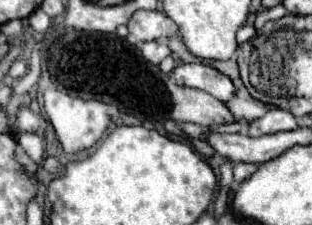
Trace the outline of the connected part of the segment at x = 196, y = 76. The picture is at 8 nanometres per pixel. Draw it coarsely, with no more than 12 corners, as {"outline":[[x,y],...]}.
{"outline":[[204,63],[178,65],[174,81],[224,103],[232,81]]}

